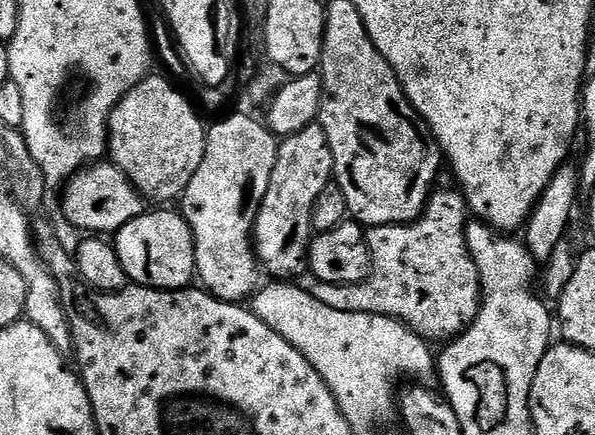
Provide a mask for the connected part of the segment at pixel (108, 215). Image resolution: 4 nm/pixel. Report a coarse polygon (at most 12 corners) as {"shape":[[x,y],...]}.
{"shape":[[109,159],[65,182],[62,213],[86,235],[117,234],[148,209]]}

